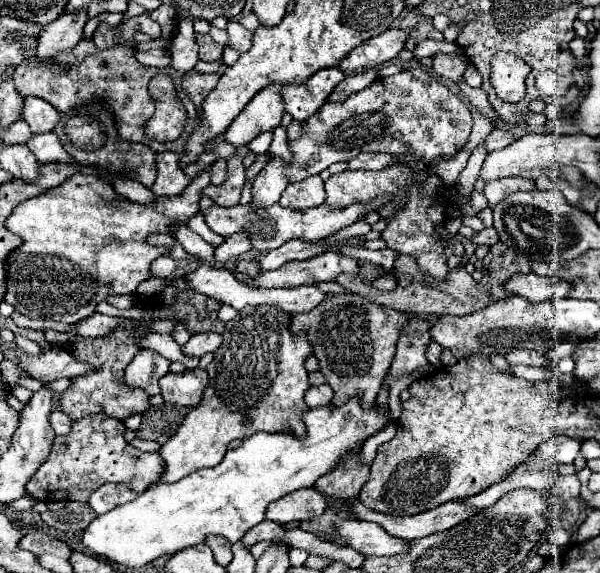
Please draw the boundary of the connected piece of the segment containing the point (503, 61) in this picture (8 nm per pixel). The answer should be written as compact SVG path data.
M496 53L492 57L492 87L500 99L518 103L526 95L526 77L532 67L514 53Z

